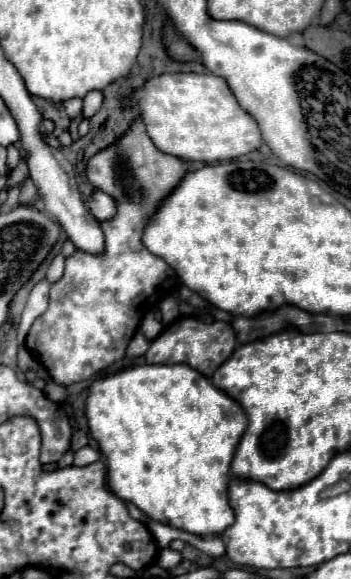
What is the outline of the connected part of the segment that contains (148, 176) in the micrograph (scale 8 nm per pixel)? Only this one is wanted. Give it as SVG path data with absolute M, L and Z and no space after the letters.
M135 119L129 133L117 141L115 145L107 147L105 151L93 155L87 163L87 177L89 181L115 197L117 201L117 217L113 221L101 223L105 233L105 253L101 257L75 251L65 261L65 275L61 281L51 285L51 299L49 309L35 319L31 331L27 335L25 347L27 351L49 371L57 385L69 385L75 381L85 381L99 371L113 365L117 359L125 355L125 349L135 335L141 317L149 311L149 301L155 297L159 301L165 293L169 293L177 285L177 275L173 269L157 255L149 253L141 243L141 233L145 227L147 217L155 211L159 201L179 183L179 179L187 173L185 163L179 157L161 153L149 139L141 119Z

